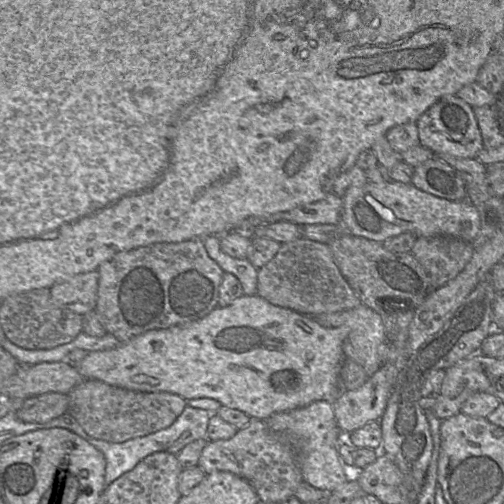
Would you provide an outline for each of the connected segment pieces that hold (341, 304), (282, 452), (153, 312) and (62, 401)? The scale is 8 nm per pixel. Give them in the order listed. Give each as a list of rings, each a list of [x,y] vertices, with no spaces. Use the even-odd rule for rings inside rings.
[[[303,237],[281,244],[276,255],[258,269],[257,295],[308,316],[345,311],[361,304],[335,264],[329,245]]]
[[[251,419],[227,440],[209,441],[202,450],[198,467],[206,474],[228,471],[245,479],[256,491],[259,501],[281,503],[294,495],[303,481],[298,456],[298,438],[269,429],[266,422]]]
[[[198,237],[179,243],[156,243],[118,252],[96,270],[99,278],[94,310],[106,333],[113,335],[120,343],[151,330],[184,326],[205,317],[218,306],[219,289],[225,273],[208,255],[203,238]]]
[[[45,393],[25,399],[16,410],[16,416],[22,422],[43,424],[67,412],[68,395]]]

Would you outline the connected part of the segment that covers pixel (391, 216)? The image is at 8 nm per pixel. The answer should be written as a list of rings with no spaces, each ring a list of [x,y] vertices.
[[[389,180],[351,188],[342,199],[341,228],[354,236],[376,242],[410,232],[417,238],[449,236],[472,243],[479,235],[480,217],[467,200],[450,201],[416,188],[412,183]]]

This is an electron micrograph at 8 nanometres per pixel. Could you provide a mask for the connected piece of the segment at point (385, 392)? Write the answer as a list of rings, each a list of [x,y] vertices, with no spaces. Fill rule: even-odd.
[[[384,362],[359,388],[341,391],[332,404],[341,432],[352,432],[368,422],[380,420],[397,374],[397,365]]]

